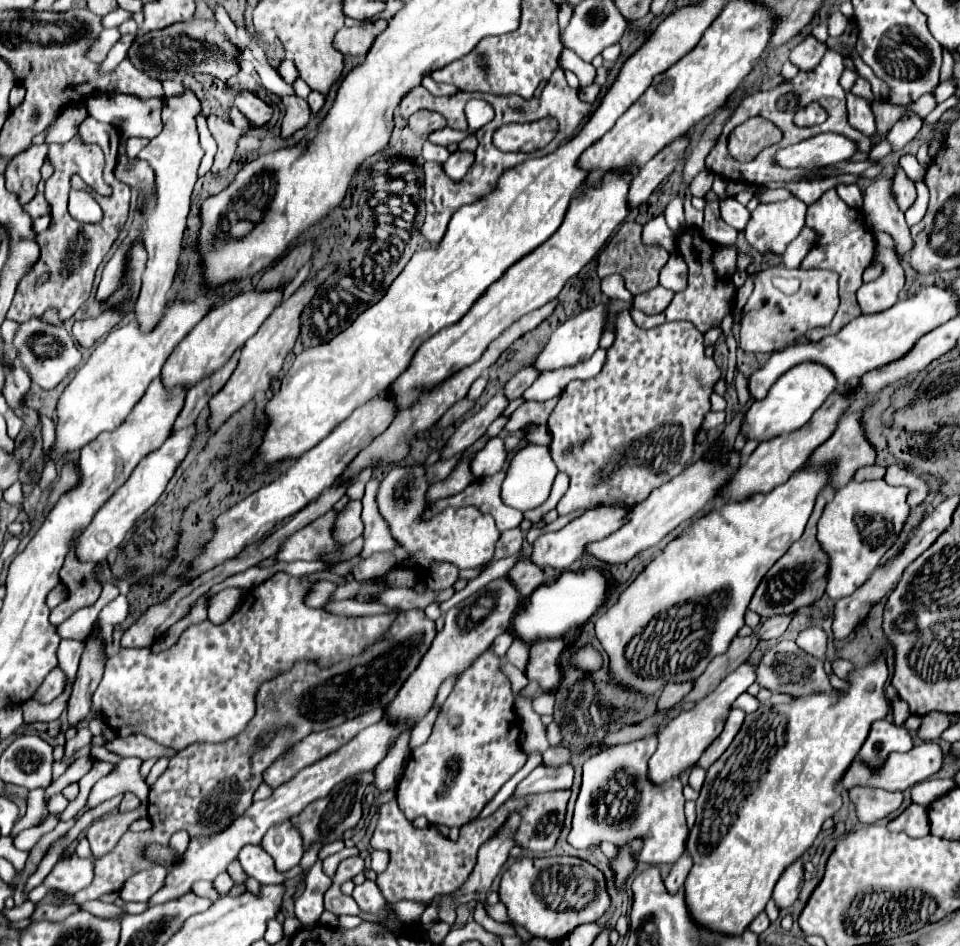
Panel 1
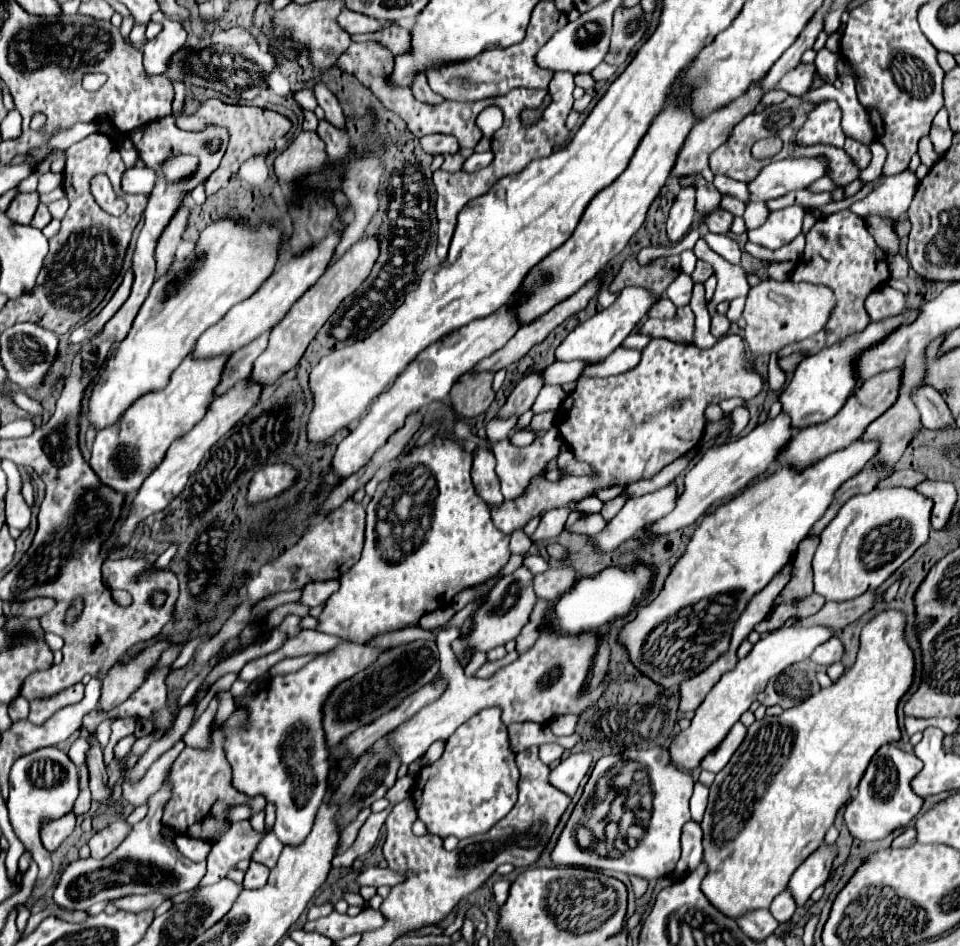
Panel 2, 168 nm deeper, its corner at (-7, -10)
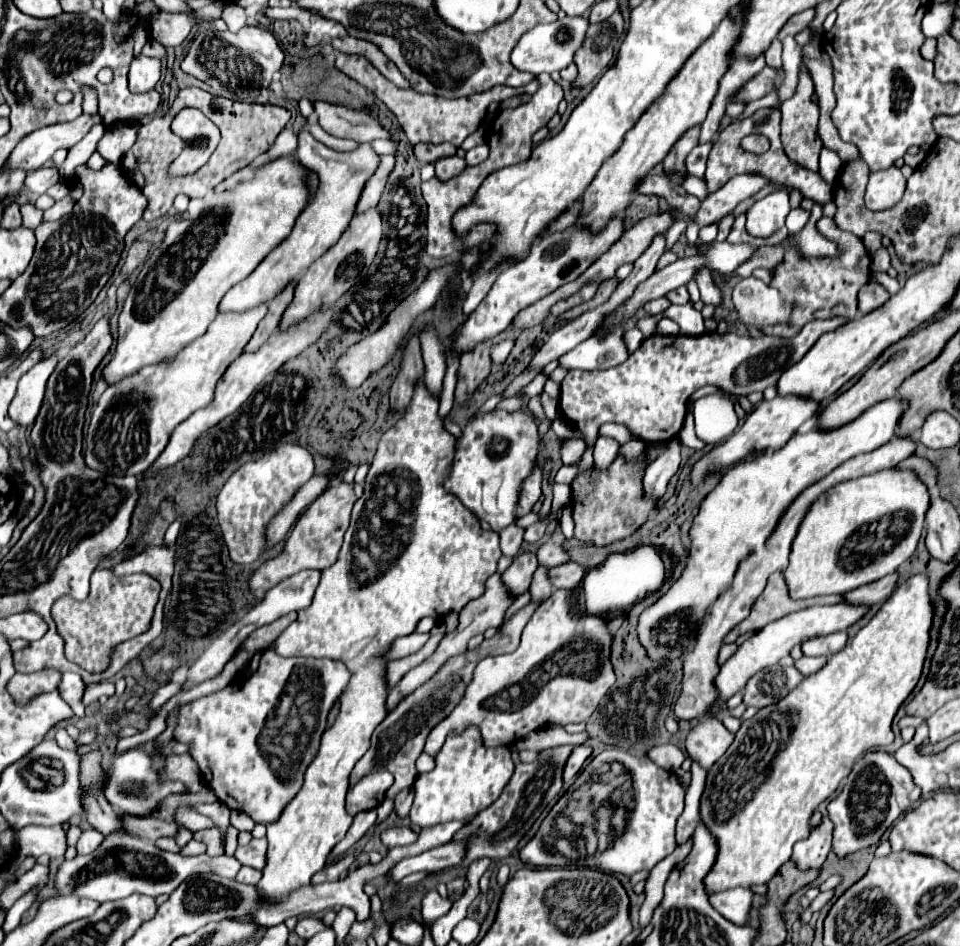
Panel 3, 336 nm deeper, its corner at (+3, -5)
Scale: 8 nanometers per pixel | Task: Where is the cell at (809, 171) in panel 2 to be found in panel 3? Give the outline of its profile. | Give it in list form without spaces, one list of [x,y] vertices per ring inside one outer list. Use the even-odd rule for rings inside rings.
[[[743,173],[743,175],[735,175],[733,179],[729,179],[719,191],[711,193],[701,203],[701,209],[699,209],[695,221],[689,223],[689,227],[685,231],[687,239],[689,239],[689,245],[695,245],[695,239],[697,239],[699,229],[703,225],[721,221],[721,217],[731,213],[743,199],[753,197],[757,191],[761,191],[769,183],[771,181],[763,175],[759,175],[759,173]]]

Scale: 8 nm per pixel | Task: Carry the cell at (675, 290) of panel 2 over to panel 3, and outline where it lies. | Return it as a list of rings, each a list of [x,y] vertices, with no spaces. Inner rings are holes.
[[[679,287],[679,289],[669,291],[665,297],[667,297],[671,303],[675,303],[675,305],[685,305],[685,303],[689,301],[689,291],[687,291],[685,287]]]

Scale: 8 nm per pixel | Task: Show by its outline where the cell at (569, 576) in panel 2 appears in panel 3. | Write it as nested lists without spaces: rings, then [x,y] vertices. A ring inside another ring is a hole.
[[[563,563],[549,569],[549,579],[555,589],[577,589],[585,577],[585,567],[577,563]]]

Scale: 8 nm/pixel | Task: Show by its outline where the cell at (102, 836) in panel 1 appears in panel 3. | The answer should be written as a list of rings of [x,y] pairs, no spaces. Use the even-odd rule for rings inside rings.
[[[87,829],[87,831],[83,831],[83,833],[81,833],[81,839],[77,841],[77,853],[79,853],[79,855],[87,855],[87,853],[95,851],[103,839],[105,839],[105,835],[99,833],[97,829]]]

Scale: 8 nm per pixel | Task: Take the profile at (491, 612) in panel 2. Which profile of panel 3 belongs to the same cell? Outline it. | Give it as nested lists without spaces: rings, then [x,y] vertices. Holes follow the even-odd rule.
[[[519,553],[513,563],[503,571],[501,581],[507,587],[507,593],[511,595],[511,599],[517,599],[519,595],[523,595],[529,589],[531,583],[531,575],[537,569],[537,557],[535,553]]]

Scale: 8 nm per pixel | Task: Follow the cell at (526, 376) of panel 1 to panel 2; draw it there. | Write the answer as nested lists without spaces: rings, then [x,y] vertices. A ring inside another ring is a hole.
[[[583,360],[553,362],[549,368],[545,368],[543,380],[545,380],[545,384],[561,384],[561,386],[563,386],[563,384],[567,384],[567,382],[575,382],[587,366],[589,366],[589,364],[585,364]]]

